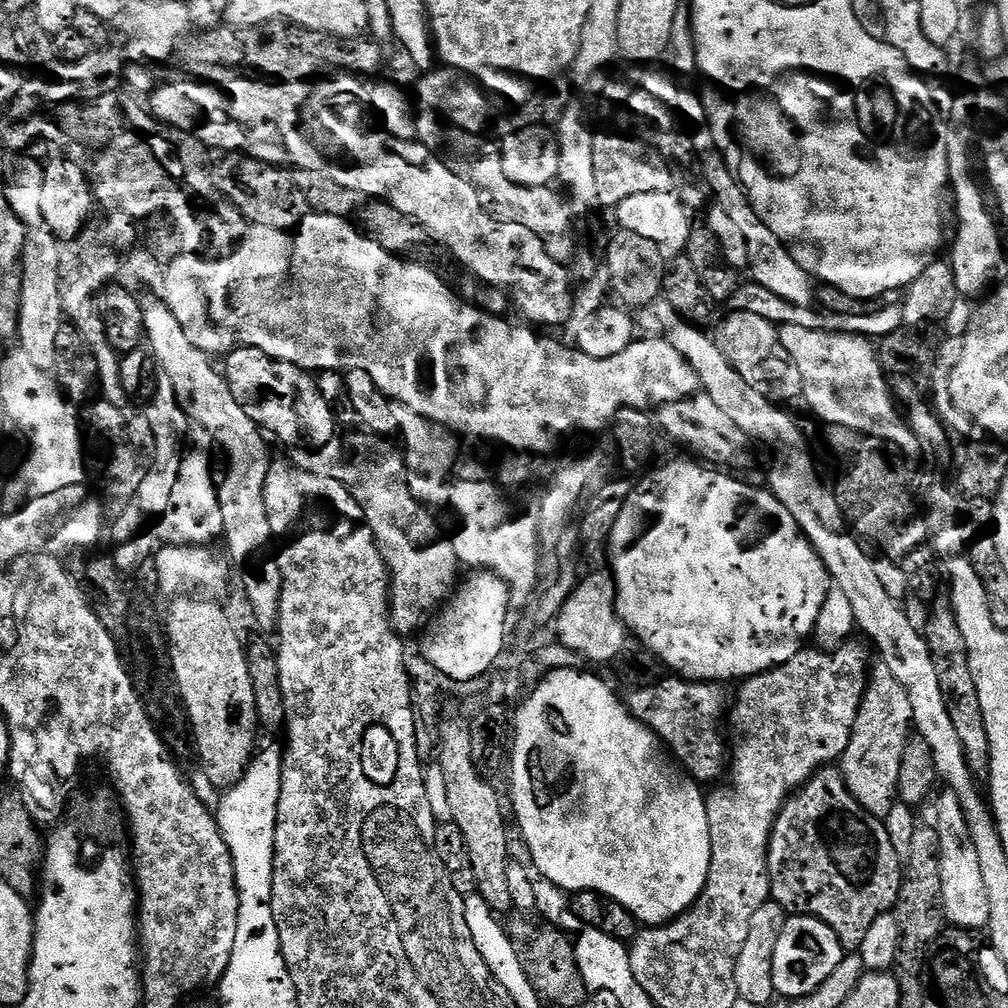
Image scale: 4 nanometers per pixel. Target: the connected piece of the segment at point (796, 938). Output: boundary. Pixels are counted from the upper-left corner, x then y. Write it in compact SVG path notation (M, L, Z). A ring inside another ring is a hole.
M789 915L786 926L782 926L782 938L774 950L774 986L777 997L785 1001L797 1000L822 986L834 966L845 958L846 950L840 945L840 939L816 916Z

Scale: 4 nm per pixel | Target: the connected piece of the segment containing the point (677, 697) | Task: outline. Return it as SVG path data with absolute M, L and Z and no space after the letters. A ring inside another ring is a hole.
M672 674L667 678L661 678L658 683L651 684L645 688L633 688L627 693L628 698L626 696L626 707L632 713L633 718L644 724L655 736L659 736L665 749L682 765L683 771L704 786L719 781L721 779L719 776L723 772L725 775L726 765L730 760L730 748L727 743L724 745L726 732L721 724L721 721L726 716L726 700L724 704L724 692L720 688L723 687L716 682L685 680Z

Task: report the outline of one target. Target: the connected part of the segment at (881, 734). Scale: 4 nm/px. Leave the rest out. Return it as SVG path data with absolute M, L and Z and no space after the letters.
M883 662L873 663L868 674L864 701L850 734L850 742L838 761L850 794L871 816L886 818L892 805L897 803L898 770L902 770L902 754L908 745L908 737L913 732L910 694L906 694L898 678L890 674L890 666Z

